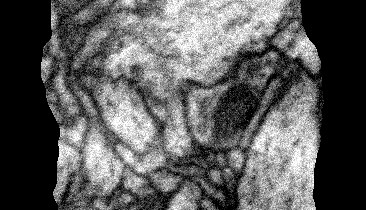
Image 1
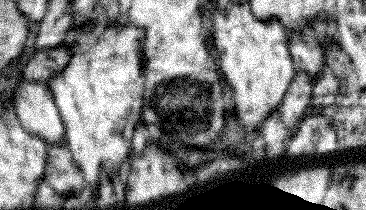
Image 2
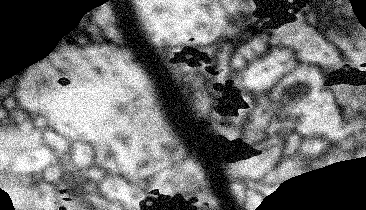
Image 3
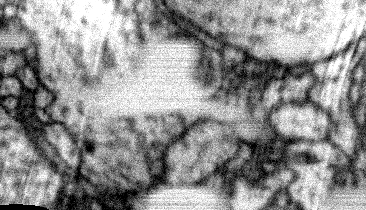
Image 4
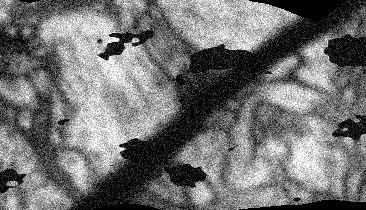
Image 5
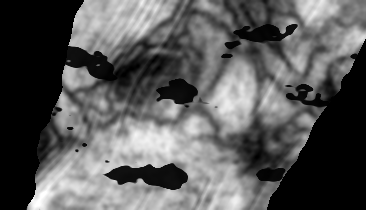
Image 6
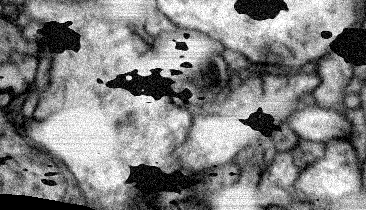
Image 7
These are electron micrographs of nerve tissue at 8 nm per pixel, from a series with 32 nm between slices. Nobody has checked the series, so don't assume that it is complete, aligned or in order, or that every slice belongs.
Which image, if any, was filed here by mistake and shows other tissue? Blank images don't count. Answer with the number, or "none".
2

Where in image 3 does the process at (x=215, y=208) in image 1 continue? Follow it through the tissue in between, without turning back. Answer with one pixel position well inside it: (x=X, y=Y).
(x=248, y=51)

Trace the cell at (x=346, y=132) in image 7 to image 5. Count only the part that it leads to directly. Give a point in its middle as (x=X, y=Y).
(x=284, y=97)

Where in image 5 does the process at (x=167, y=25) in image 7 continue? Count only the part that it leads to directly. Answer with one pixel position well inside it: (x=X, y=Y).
(x=167, y=36)

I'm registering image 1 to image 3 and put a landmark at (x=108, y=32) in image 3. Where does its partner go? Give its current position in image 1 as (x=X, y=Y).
(x=287, y=34)

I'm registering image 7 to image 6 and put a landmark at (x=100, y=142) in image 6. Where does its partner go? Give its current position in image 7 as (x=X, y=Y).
(x=119, y=33)

